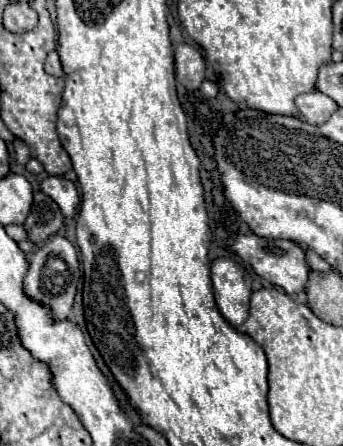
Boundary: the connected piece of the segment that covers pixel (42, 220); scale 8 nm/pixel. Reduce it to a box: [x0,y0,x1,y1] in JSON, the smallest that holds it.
[24,192,64,242]

